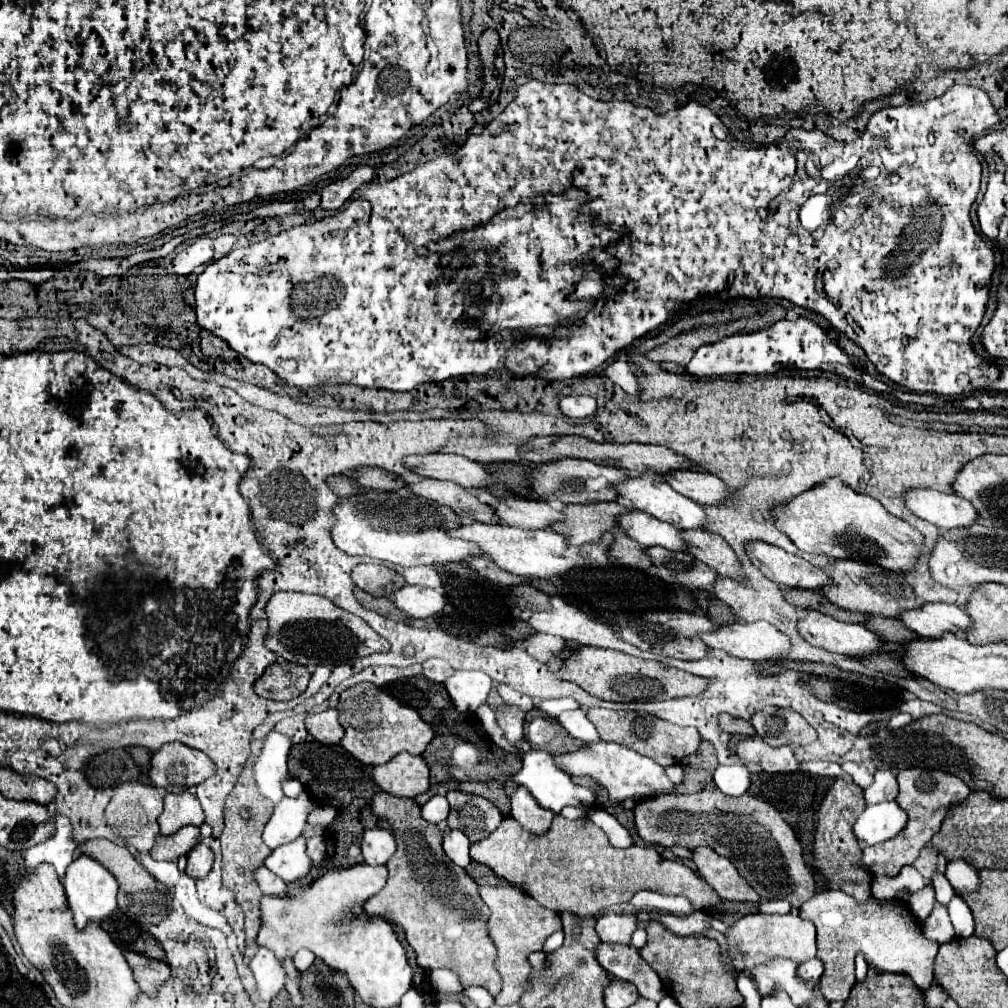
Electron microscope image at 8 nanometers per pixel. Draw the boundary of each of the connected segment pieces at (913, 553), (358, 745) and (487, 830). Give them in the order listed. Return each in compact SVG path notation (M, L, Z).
M836 479L802 493L790 505L778 507L774 517L778 529L782 529L802 551L832 559L876 563L896 573L914 571L924 549L922 533L910 523L888 513L880 501L860 495Z
M358 683L342 691L338 713L340 725L346 731L340 745L364 765L388 763L394 755L402 751L422 755L434 737L432 727L424 723L414 709L400 705L396 699L392 699L388 693L380 691L372 683Z
M450 791L446 797L450 803L450 815L446 819L448 827L462 831L470 843L486 839L504 819L498 807L484 797L460 791Z

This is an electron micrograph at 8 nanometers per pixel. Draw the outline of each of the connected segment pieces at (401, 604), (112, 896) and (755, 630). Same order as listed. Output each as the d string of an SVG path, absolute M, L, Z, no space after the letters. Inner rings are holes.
M406 585L394 593L392 601L398 609L416 619L428 619L432 615L442 613L446 607L446 597L438 589L426 589L416 585Z
M80 855L70 863L66 875L62 877L62 885L78 929L84 929L88 923L100 923L116 911L116 893L118 893L116 879L110 875L108 869L104 869L100 863L96 863L86 855Z
M736 621L702 635L702 639L712 649L722 649L732 657L748 661L772 661L790 651L790 637L768 621Z

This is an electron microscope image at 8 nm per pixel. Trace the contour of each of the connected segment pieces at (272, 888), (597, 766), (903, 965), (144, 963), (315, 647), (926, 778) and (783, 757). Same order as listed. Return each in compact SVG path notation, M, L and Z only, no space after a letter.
M266 867L256 869L256 881L262 889L264 895L276 895L276 897L290 897L286 883L280 877L274 877L274 873L270 873Z
M606 741L590 743L584 749L578 749L574 753L553 755L552 757L554 757L554 763L560 769L566 769L567 773L580 775L580 777L590 775L592 779L600 781L608 789L610 801L614 801L618 805L626 799L632 799L636 803L646 801L646 799L662 795L662 793L672 793L672 789L674 789L674 783L668 779L664 767L654 763L650 757L644 757L644 755L630 751L616 743L606 743Z
M826 889L814 893L814 897L800 907L800 917L816 925L816 957L824 963L824 973L820 977L820 991L824 999L842 1001L850 995L850 989L856 985L854 959L858 951L864 951L868 965L880 973L908 975L920 991L926 991L932 985L932 963L938 953L938 945L922 935L918 921L912 917L904 901L870 899L858 903L844 891Z
M126 953L126 961L134 971L134 979L138 987L150 997L154 997L158 989L170 979L170 967L162 961L148 959L138 953Z
M280 591L268 601L266 615L268 615L268 623L270 623L270 629L268 629L268 635L266 635L266 641L264 641L266 647L272 649L282 659L298 663L298 665L328 665L328 667L336 667L336 665L354 663L356 659L362 659L366 655L384 653L384 651L390 649L388 641L384 637L380 637L362 617L356 617L354 613L336 607L330 599L324 599L320 595Z
M914 767L902 769L896 777L899 786L896 802L908 813L908 823L902 829L902 833L898 833L894 839L872 845L872 847L864 847L860 863L872 875L896 877L900 873L900 869L904 865L910 865L918 857L918 853L926 847L926 843L940 831L940 825L948 817L948 811L952 807L956 807L958 803L962 803L970 795L970 789L962 779L948 775L944 771Z
M760 737L740 741L736 753L744 763L758 763L764 773L792 773L800 769L790 747L770 747Z

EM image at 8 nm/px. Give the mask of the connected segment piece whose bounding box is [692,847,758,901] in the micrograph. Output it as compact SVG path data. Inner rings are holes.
M710 847L692 849L692 861L698 867L700 877L710 883L722 899L728 901L758 901L758 893L738 875L734 865L714 853Z

